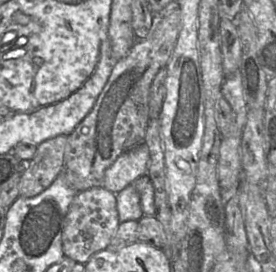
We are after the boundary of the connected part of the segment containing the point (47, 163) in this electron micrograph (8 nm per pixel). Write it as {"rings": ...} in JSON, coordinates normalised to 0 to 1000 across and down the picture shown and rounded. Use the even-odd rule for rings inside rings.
{"rings":[[[210,496],[134,533],[127,570],[105,588],[62,676],[80,724],[134,721],[228,629],[243,522],[243,496]]]}

